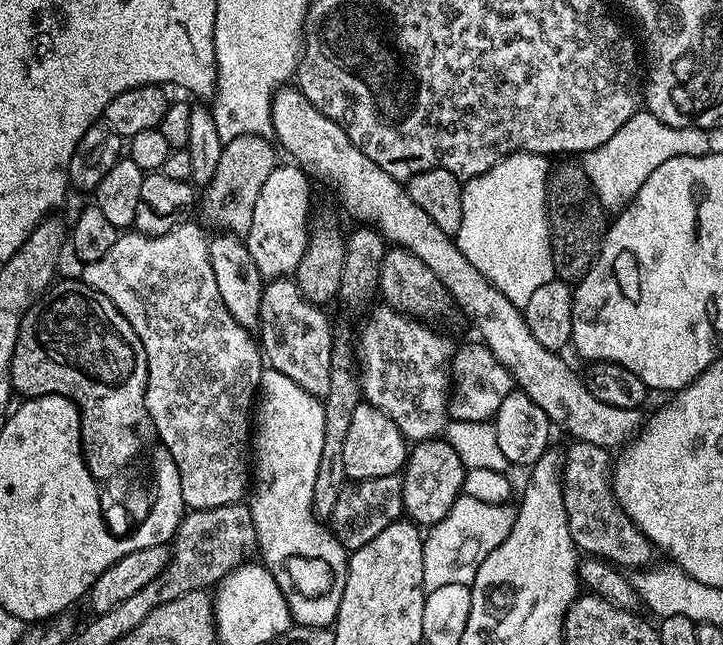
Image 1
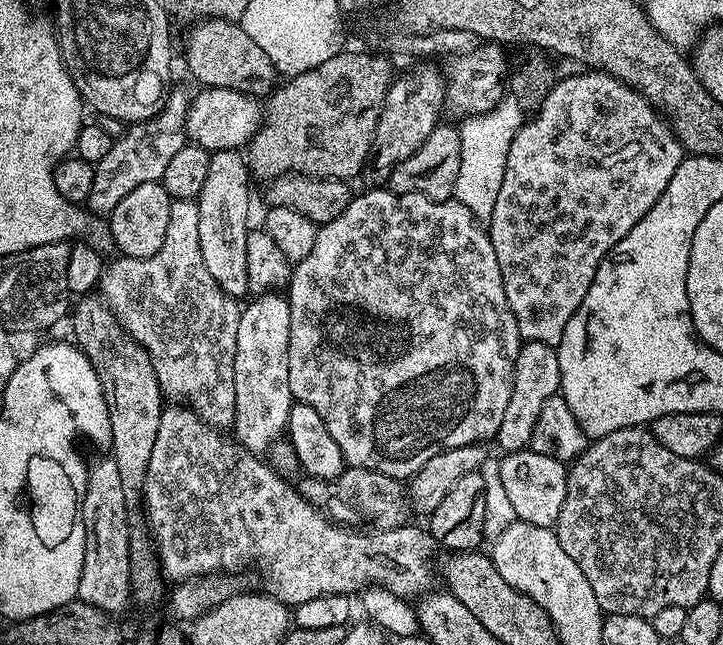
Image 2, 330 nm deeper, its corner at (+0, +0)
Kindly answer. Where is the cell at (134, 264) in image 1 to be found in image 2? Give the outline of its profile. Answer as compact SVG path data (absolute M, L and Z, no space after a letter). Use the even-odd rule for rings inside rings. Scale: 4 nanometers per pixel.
M173 200L170 206L170 226L162 250L150 258L116 258L109 263L98 285L102 299L116 320L150 354L158 386L169 401L179 402L197 412L202 420L217 430L232 428L234 422L234 350L238 342L238 322L241 305L232 304L225 289L206 270L202 258L202 242L198 242L200 205L196 200Z

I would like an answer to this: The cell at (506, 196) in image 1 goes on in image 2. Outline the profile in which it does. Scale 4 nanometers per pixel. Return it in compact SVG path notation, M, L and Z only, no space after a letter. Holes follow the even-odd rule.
M511 98L500 103L484 116L469 116L459 125L462 142L462 166L458 166L458 182L454 198L474 218L487 222L494 214L494 202L498 202L498 190L502 190L502 178L506 174L506 154L510 154L510 142L514 134L526 123L526 113Z

